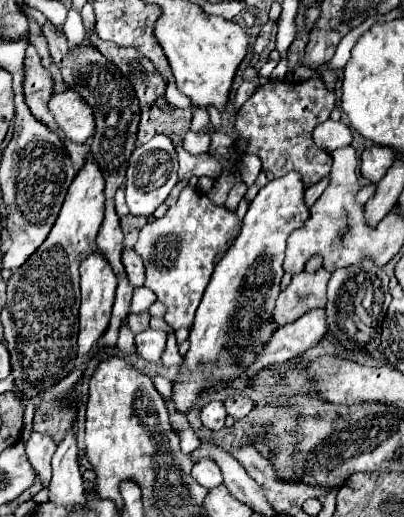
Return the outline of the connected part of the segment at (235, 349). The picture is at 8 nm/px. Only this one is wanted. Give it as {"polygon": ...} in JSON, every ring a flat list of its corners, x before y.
{"polygon":[[290,172,282,178,274,178,272,182,262,186,254,202,248,206,238,238,214,268,214,274,204,292,204,298,196,310,196,318,190,330,190,350,184,356,184,368,180,370,178,382,172,386,174,404,180,414,188,412,188,408,196,402,198,394,206,386,212,386,216,382,226,382,246,374,246,368,250,366,250,362,254,362,254,346,262,346,262,342,270,338,270,332,274,332,272,326,268,324,268,318,272,318,274,302,282,290,280,280,284,274,282,260,286,250,286,238,292,230,302,228,306,220,308,220,308,208,304,204,304,182,298,172]]}

